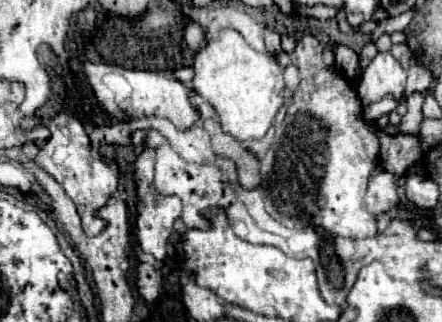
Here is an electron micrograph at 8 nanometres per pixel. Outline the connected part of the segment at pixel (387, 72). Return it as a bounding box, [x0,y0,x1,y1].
[357,54,407,104]

